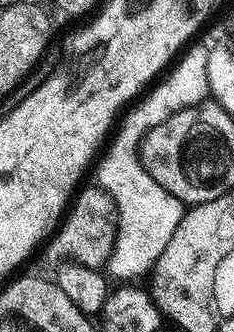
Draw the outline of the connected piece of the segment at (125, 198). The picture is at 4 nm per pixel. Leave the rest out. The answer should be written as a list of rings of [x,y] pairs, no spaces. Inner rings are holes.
[[[189,45],[179,55],[175,65],[119,119],[118,129],[115,131],[116,139],[114,134],[111,141],[107,143],[108,151],[106,151],[107,146],[103,151],[104,159],[102,159],[103,154],[99,159],[100,167],[98,167],[99,162],[95,167],[95,170],[97,169],[95,181],[115,198],[120,212],[120,232],[116,237],[116,247],[106,263],[107,273],[112,278],[113,276],[120,278],[116,280],[140,280],[136,278],[142,277],[143,274],[145,277],[156,265],[158,256],[162,256],[162,248],[170,244],[170,236],[174,236],[174,228],[178,228],[184,215],[185,203],[176,199],[166,188],[162,188],[162,184],[158,184],[154,176],[146,172],[146,168],[140,163],[138,147],[144,133],[154,124],[162,124],[162,120],[166,120],[174,112],[182,108],[190,108],[209,97],[209,47],[196,45]]]

